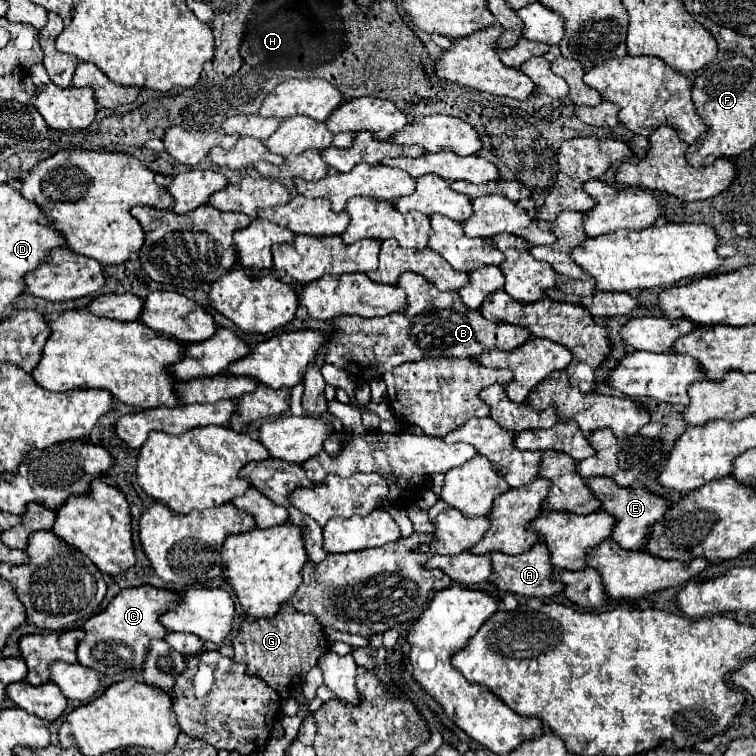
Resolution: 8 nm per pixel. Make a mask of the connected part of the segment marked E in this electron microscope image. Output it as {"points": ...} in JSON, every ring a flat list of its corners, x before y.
{"points":[[605,476,589,478,587,484,591,492,601,500,601,508,615,516,617,520,611,538,627,550,643,550,645,538,649,538,649,526,653,526,653,522,661,522,665,510,669,508,669,502,663,496,649,492,647,488,621,488,611,478]]}

